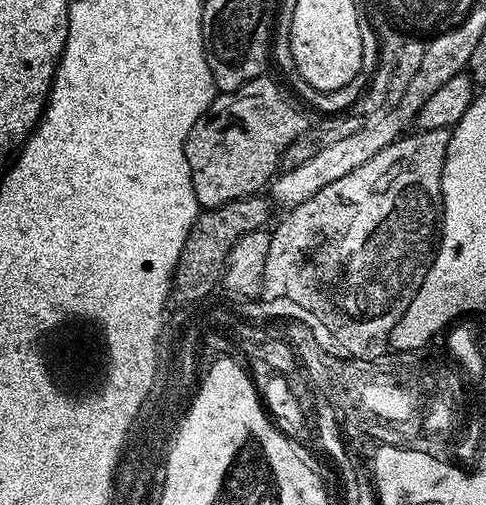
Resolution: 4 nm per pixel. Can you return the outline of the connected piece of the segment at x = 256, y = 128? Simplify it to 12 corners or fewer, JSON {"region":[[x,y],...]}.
{"region":[[269,78],[218,94],[185,156],[198,208],[258,194],[305,131]]}

